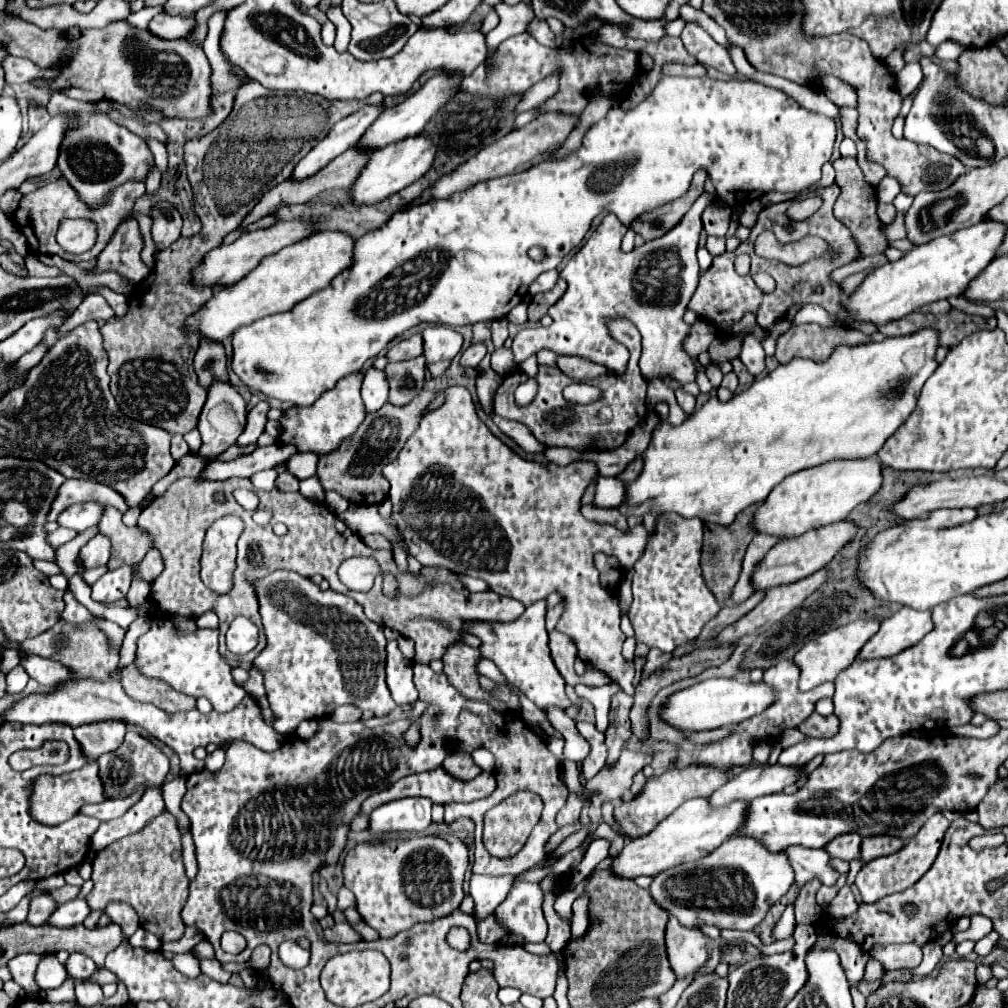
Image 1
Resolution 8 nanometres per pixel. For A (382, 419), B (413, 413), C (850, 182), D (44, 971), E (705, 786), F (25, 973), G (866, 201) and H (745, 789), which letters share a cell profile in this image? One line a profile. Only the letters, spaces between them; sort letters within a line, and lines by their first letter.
A B
C G
D
E
F
H

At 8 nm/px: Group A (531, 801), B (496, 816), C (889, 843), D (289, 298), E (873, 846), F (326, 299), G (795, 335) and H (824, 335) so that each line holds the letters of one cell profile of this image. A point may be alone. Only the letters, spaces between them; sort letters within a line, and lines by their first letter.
A B
C E
D
F
G H

